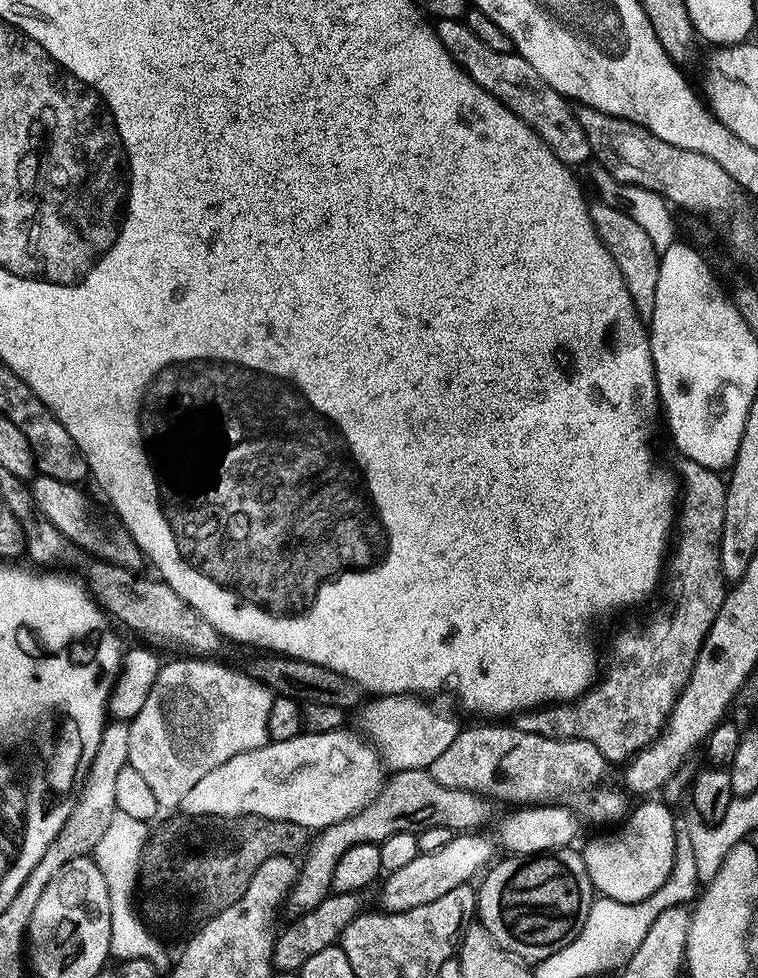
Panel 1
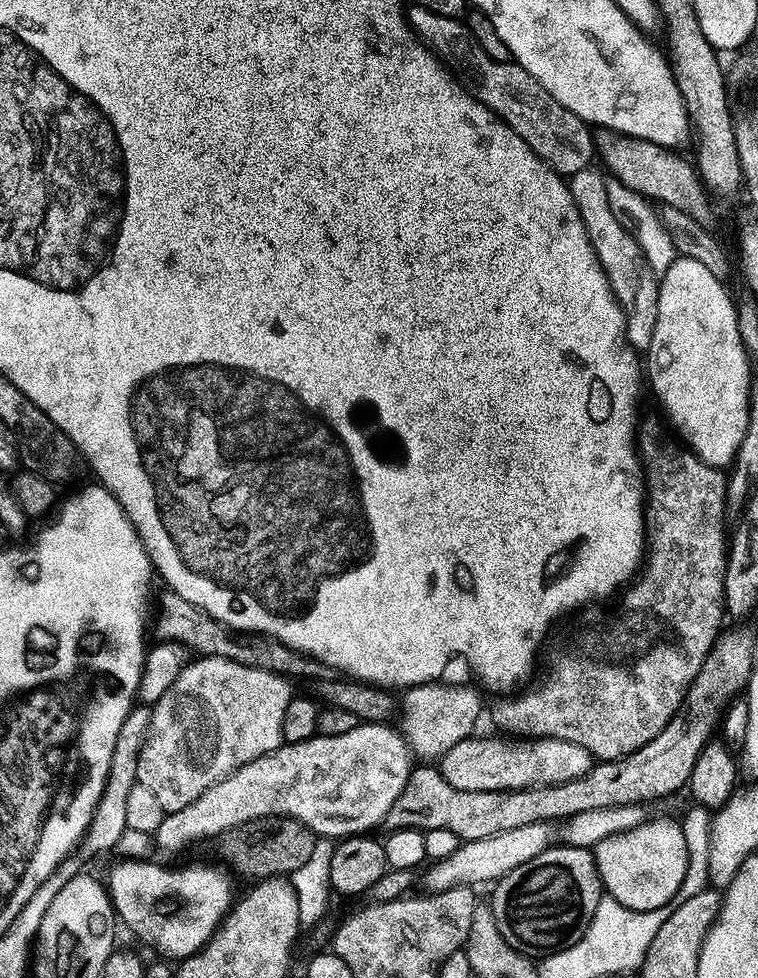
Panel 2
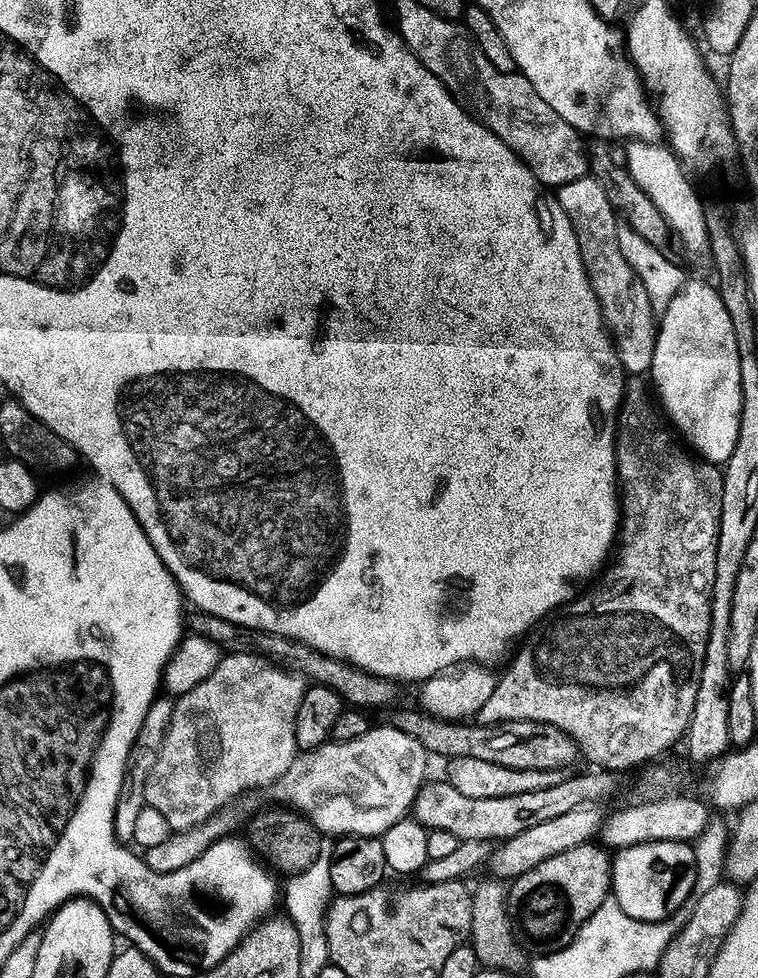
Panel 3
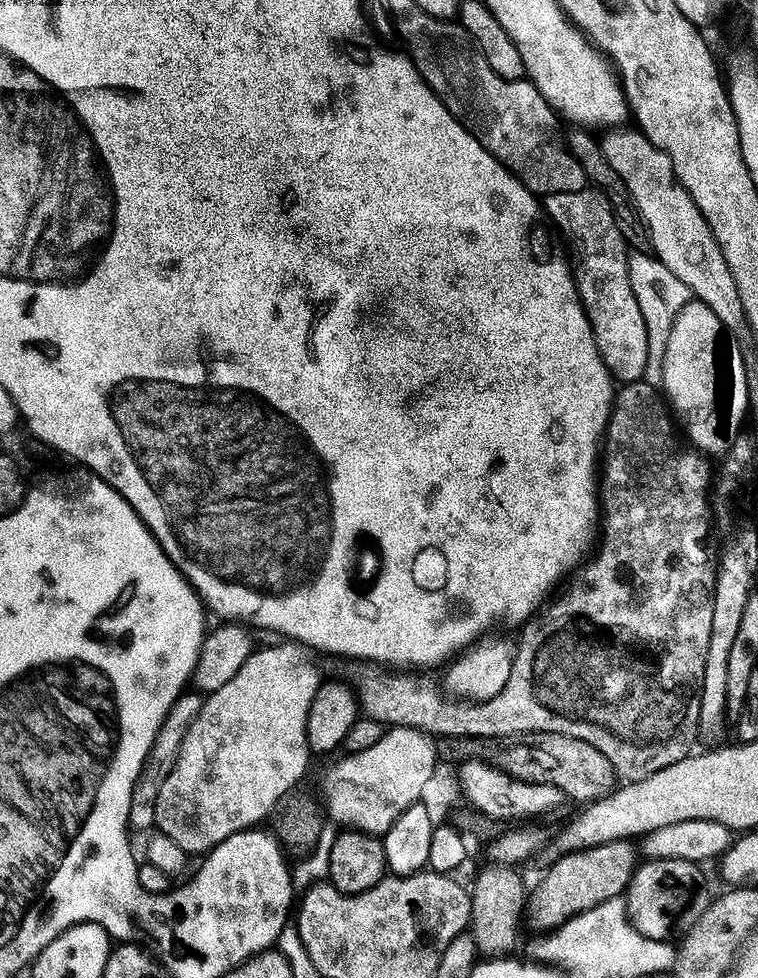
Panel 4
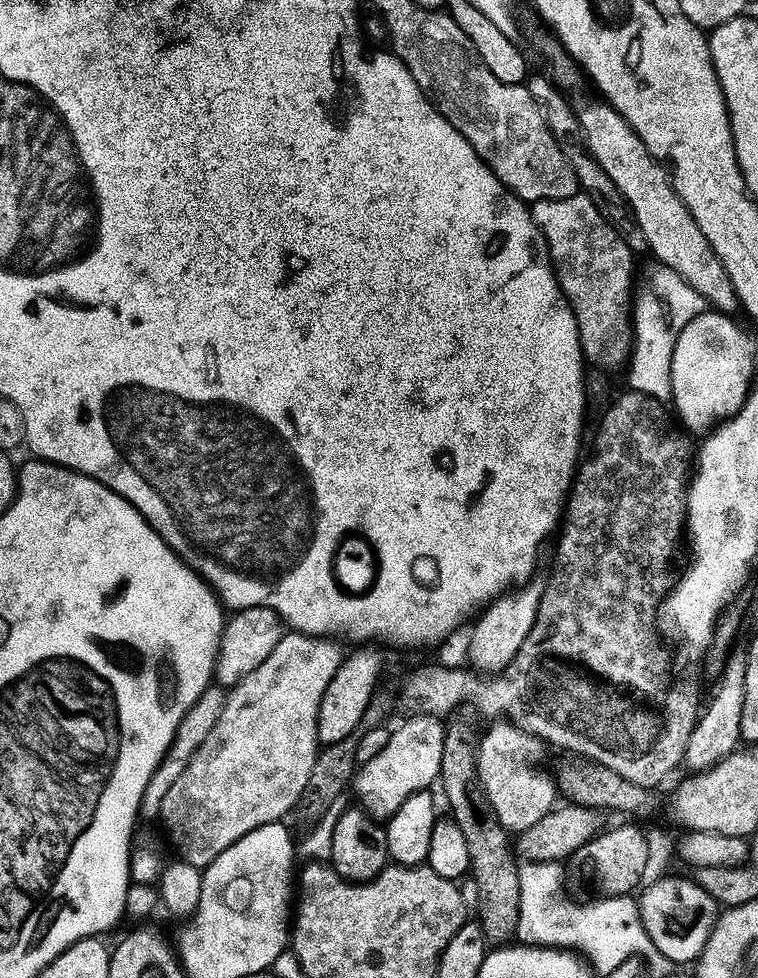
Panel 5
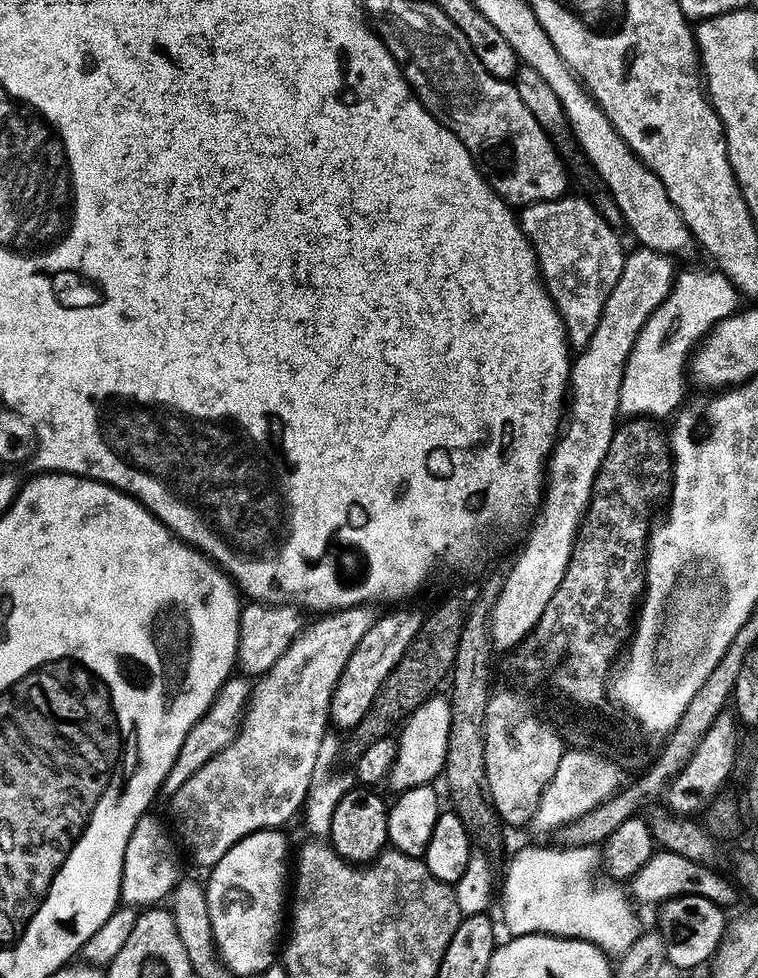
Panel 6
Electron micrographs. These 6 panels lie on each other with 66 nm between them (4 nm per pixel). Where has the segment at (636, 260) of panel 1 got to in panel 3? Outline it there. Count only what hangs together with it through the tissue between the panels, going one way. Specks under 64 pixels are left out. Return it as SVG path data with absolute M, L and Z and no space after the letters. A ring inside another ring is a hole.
M589 174L574 182L566 182L555 189L554 196L558 208L560 203L559 211L564 211L572 223L571 235L578 242L584 269L590 270L588 281L593 290L598 290L596 297L600 303L600 313L616 345L620 365L628 374L647 373L654 358L658 316L650 298L646 298L646 290L637 281L630 262L626 262L626 254L622 254L620 239L618 236L608 236L608 232L614 230L618 223L618 212L608 197L608 189L595 175Z

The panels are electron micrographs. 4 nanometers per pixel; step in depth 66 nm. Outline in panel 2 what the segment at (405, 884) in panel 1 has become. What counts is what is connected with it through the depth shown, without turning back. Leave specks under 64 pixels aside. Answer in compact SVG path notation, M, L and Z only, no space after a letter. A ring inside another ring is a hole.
M546 822L530 823L514 830L502 831L497 836L486 839L463 841L444 860L431 865L426 876L426 884L433 893L444 892L457 886L477 886L482 882L494 882L512 869L532 860L538 853L551 845L550 830Z

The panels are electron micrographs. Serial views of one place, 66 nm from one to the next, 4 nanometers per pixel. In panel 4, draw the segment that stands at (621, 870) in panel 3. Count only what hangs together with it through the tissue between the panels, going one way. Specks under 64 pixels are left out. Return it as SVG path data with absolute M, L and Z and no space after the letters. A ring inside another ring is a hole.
M650 858L637 865L631 879L627 881L624 891L625 908L635 929L646 937L655 940L668 940L674 926L678 927L679 935L687 935L712 901L712 896L708 894L700 868L699 863L680 858Z

